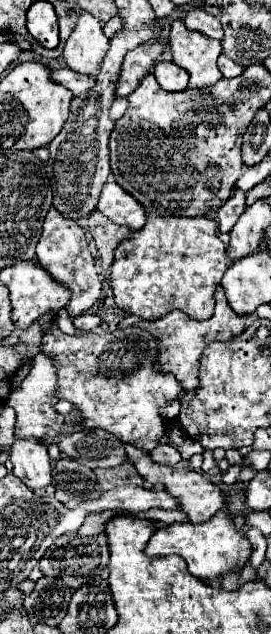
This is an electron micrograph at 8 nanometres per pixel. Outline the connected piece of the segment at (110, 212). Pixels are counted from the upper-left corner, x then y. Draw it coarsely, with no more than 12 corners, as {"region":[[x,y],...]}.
{"region":[[116,182],[104,186],[98,210],[140,230],[146,212]]}

